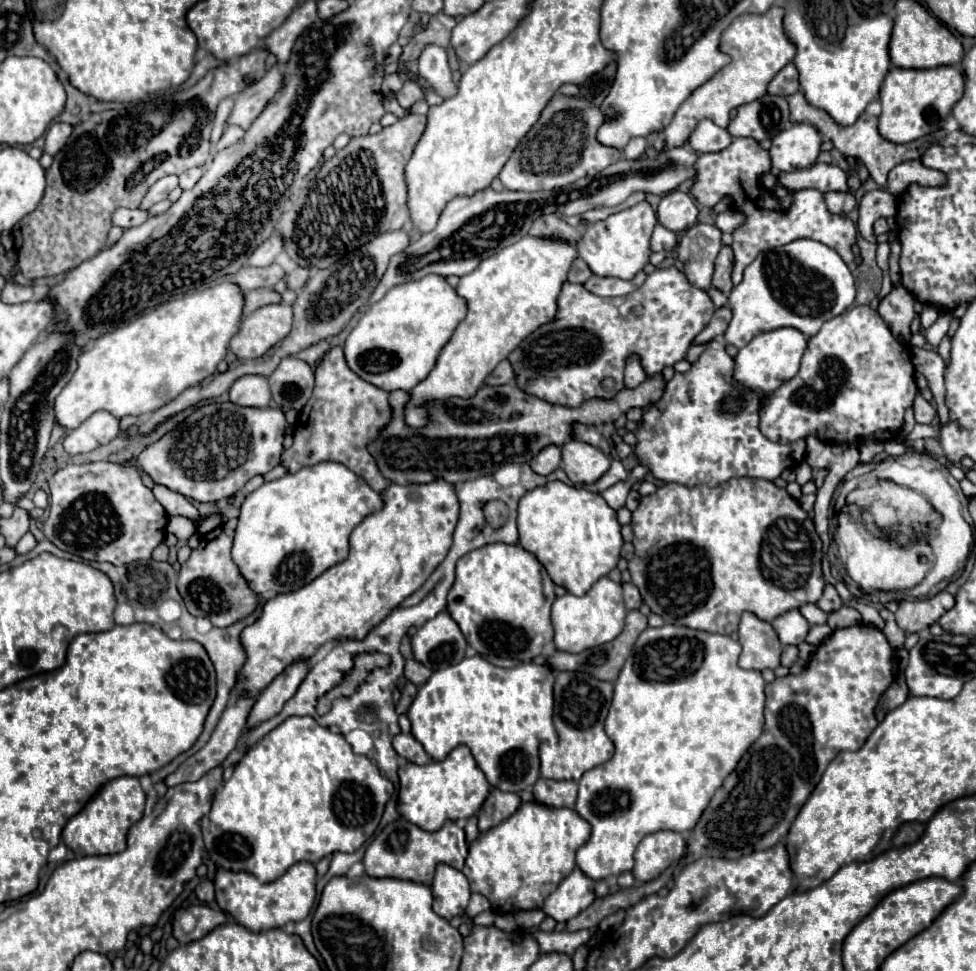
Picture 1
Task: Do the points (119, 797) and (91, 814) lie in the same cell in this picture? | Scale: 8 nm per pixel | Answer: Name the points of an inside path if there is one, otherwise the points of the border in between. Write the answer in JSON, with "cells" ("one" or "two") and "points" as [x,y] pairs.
{"cells":"one","points":[[122,800],[101,822]]}

